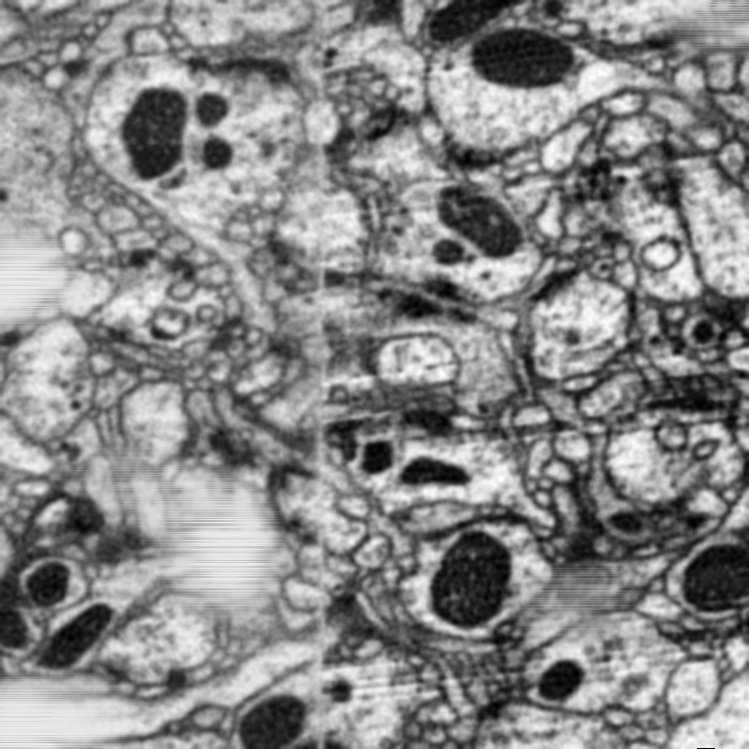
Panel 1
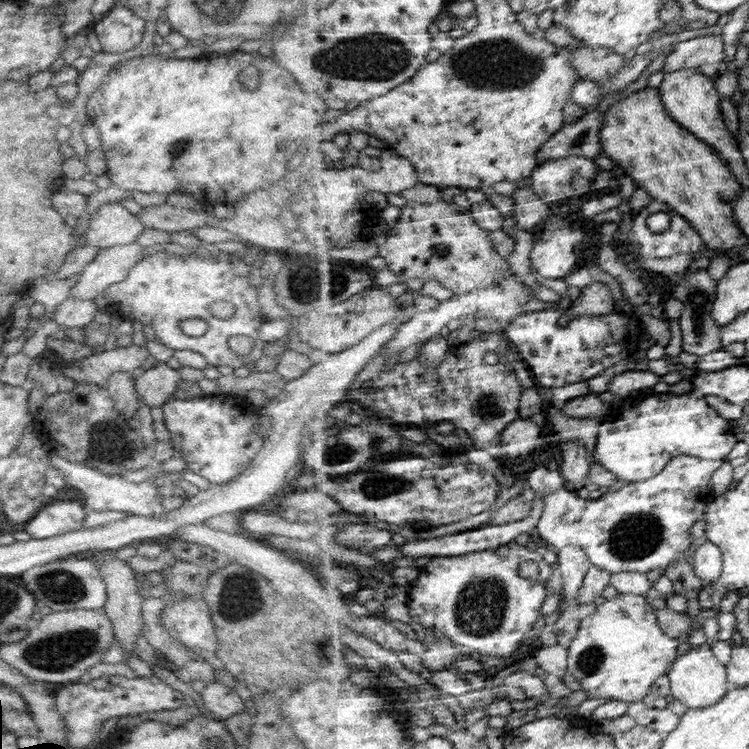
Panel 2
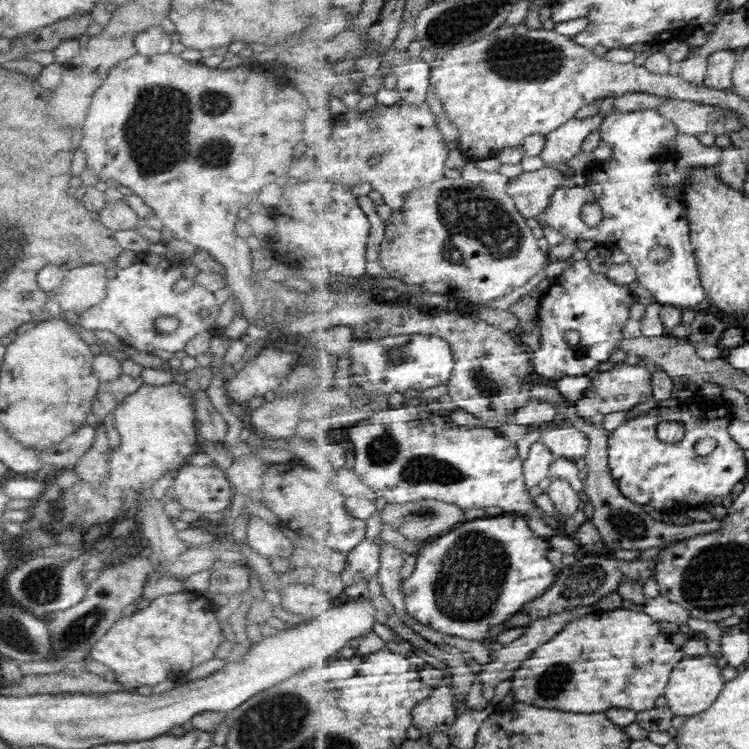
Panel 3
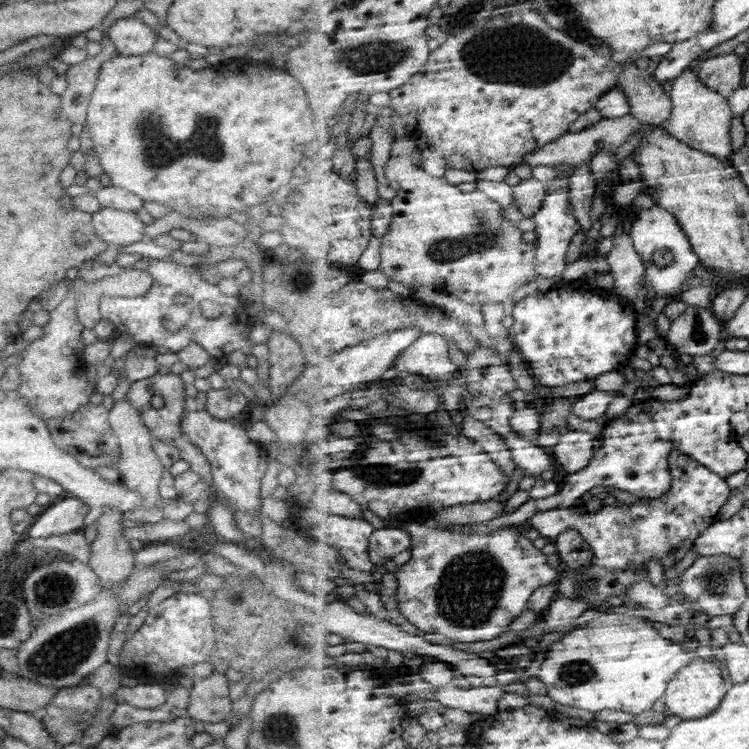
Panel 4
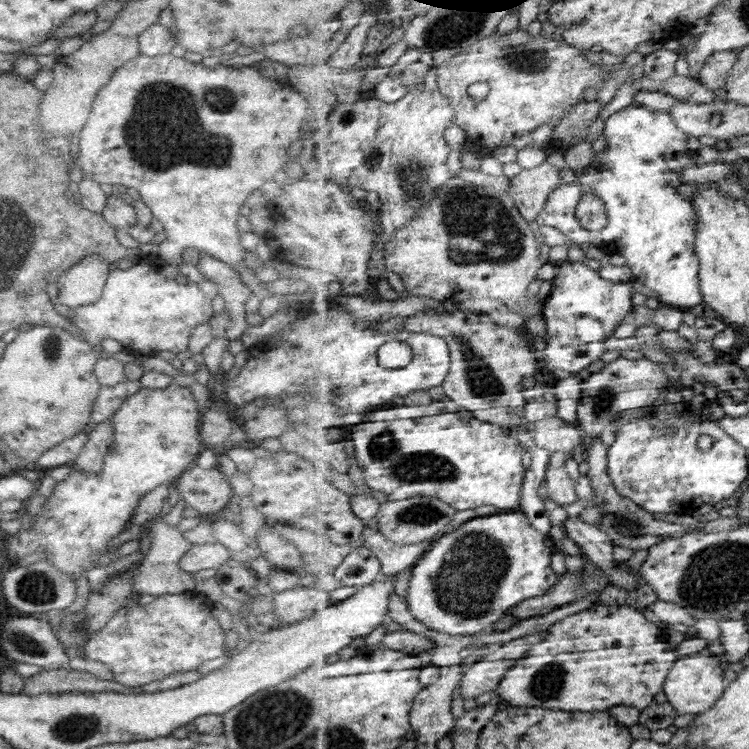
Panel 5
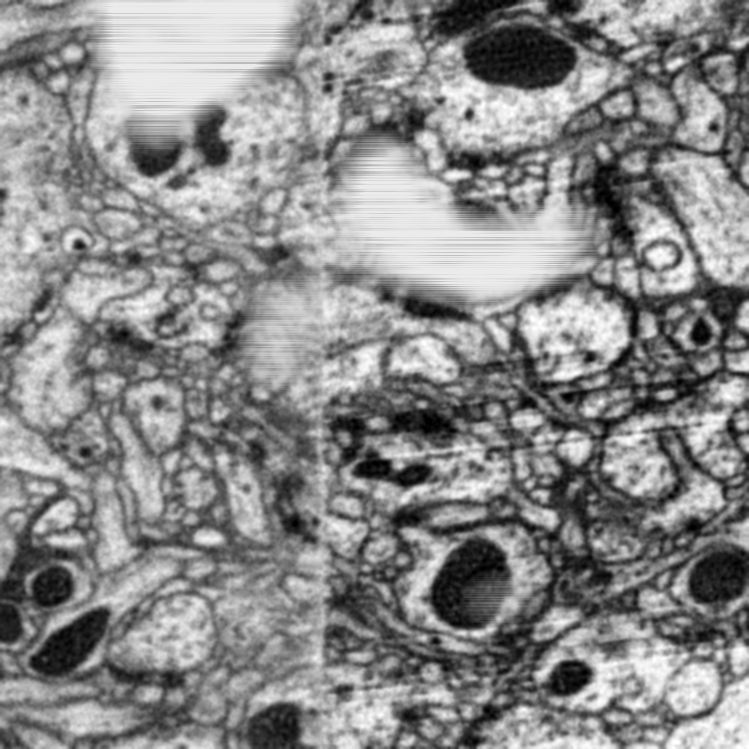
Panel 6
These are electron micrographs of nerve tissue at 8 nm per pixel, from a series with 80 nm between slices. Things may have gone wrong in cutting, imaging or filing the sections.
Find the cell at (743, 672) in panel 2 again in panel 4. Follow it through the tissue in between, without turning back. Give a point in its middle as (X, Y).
(740, 664)

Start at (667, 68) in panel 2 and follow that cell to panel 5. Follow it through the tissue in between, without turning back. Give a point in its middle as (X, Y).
(716, 76)

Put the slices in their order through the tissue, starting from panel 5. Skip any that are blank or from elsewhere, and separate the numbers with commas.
5, 3, 1, 6, 4, 2

